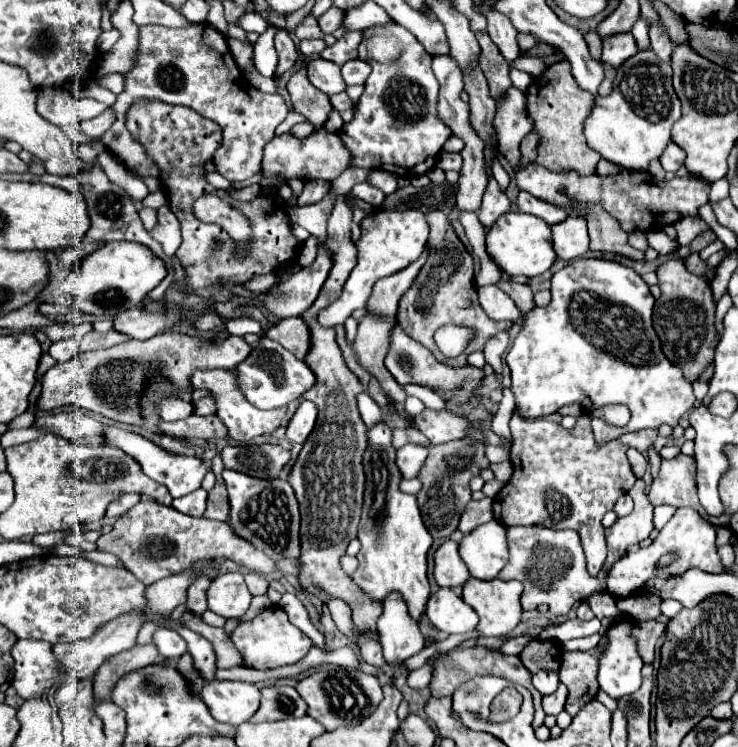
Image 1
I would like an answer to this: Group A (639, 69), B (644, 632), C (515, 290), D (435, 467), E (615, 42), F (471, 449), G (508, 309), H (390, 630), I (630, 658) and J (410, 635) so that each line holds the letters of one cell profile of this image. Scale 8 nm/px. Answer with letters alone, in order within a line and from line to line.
A
B
C
D F
E
G
H J
I

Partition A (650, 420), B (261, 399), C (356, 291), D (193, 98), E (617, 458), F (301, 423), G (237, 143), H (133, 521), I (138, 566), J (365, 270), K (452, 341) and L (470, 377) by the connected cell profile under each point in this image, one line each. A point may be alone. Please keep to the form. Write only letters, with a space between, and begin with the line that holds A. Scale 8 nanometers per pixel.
A
B
C J
D G
E
F
H I
K
L

